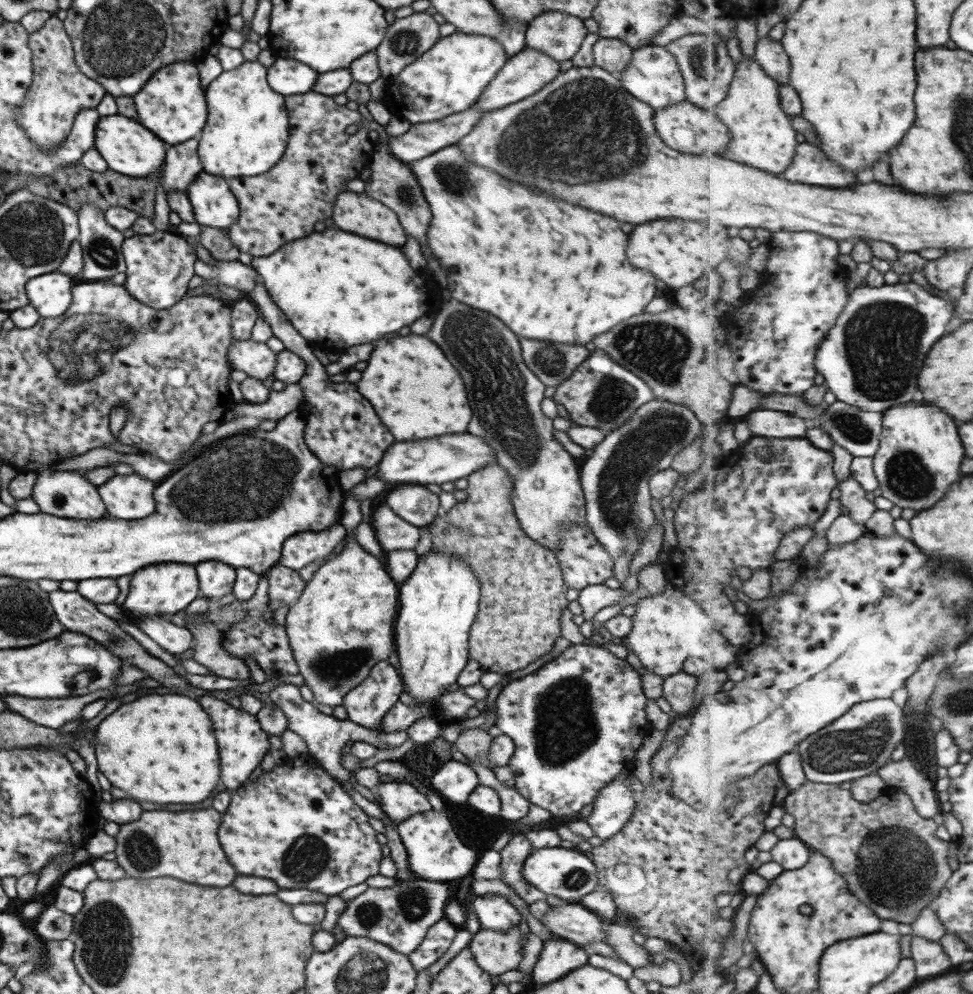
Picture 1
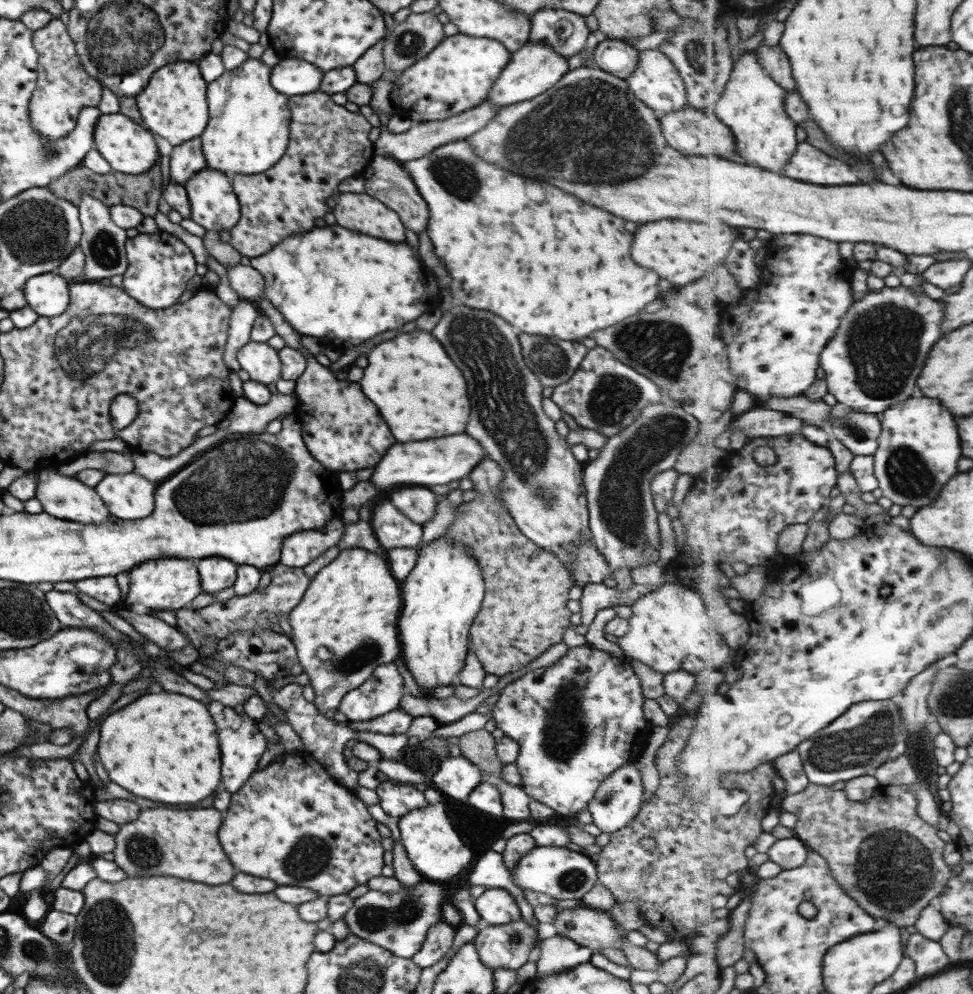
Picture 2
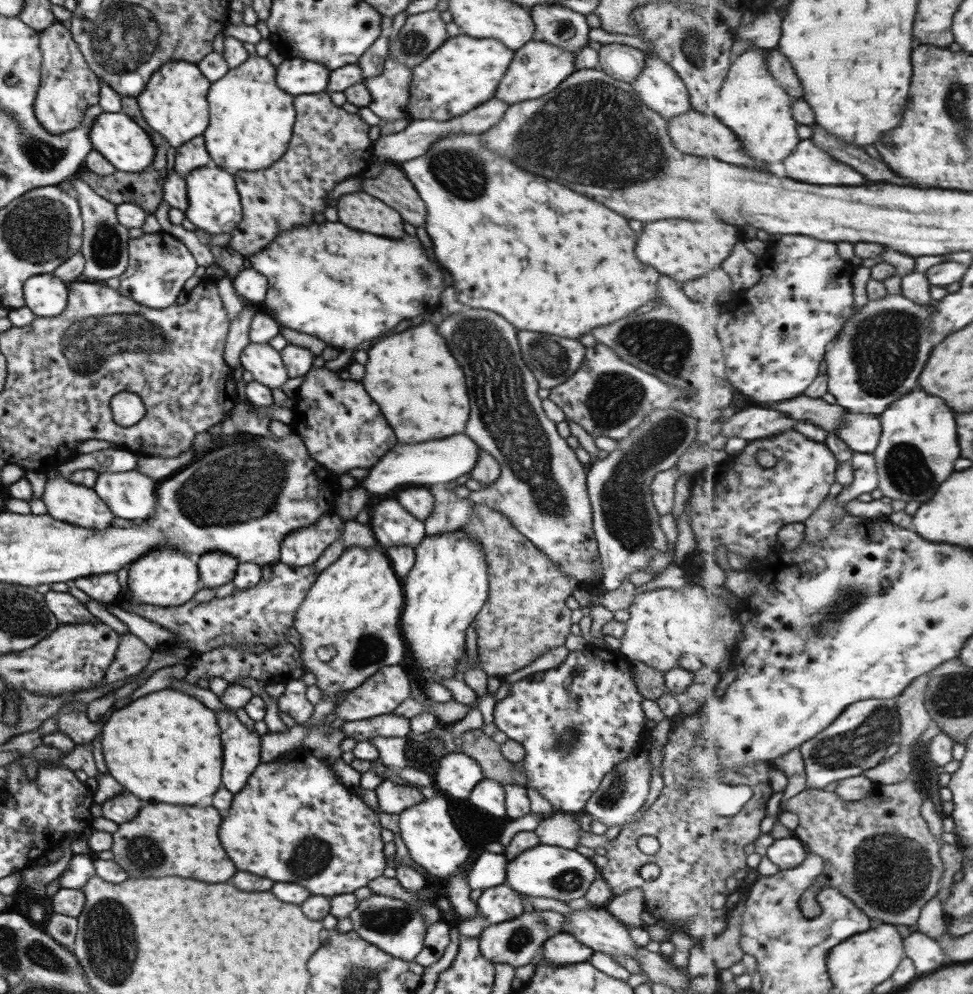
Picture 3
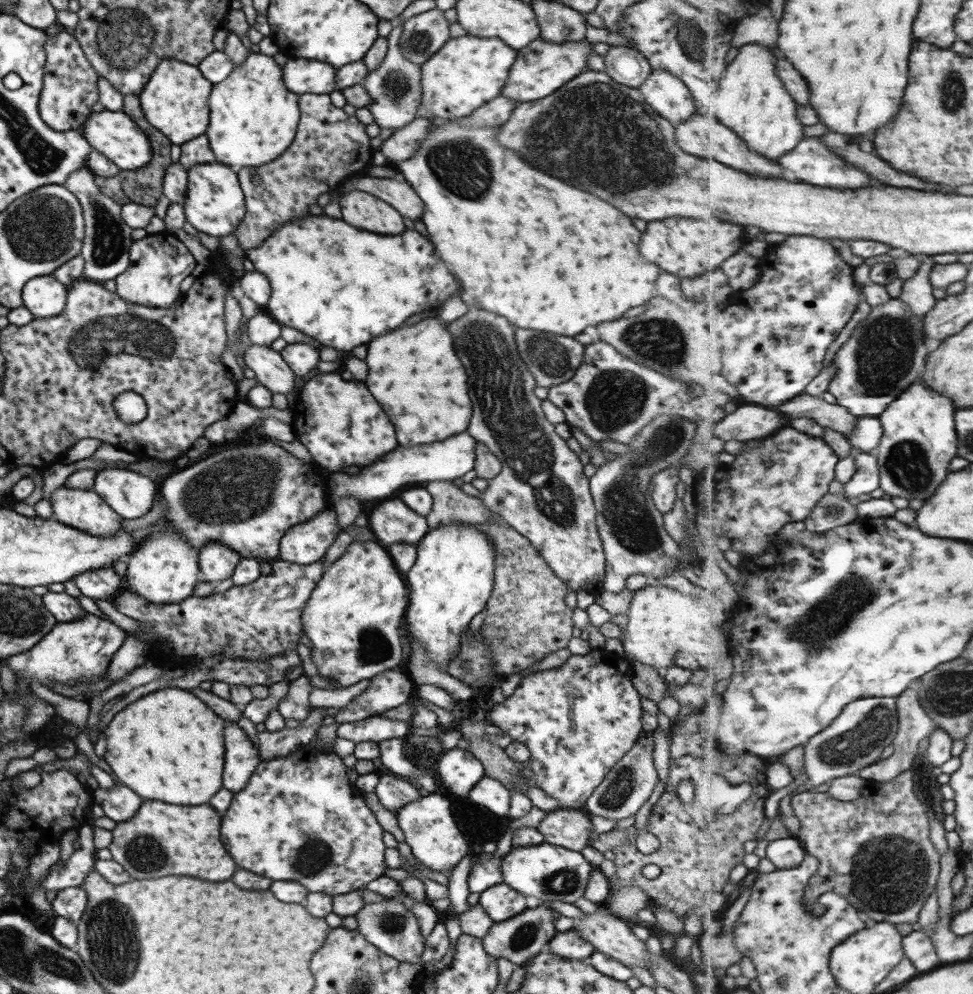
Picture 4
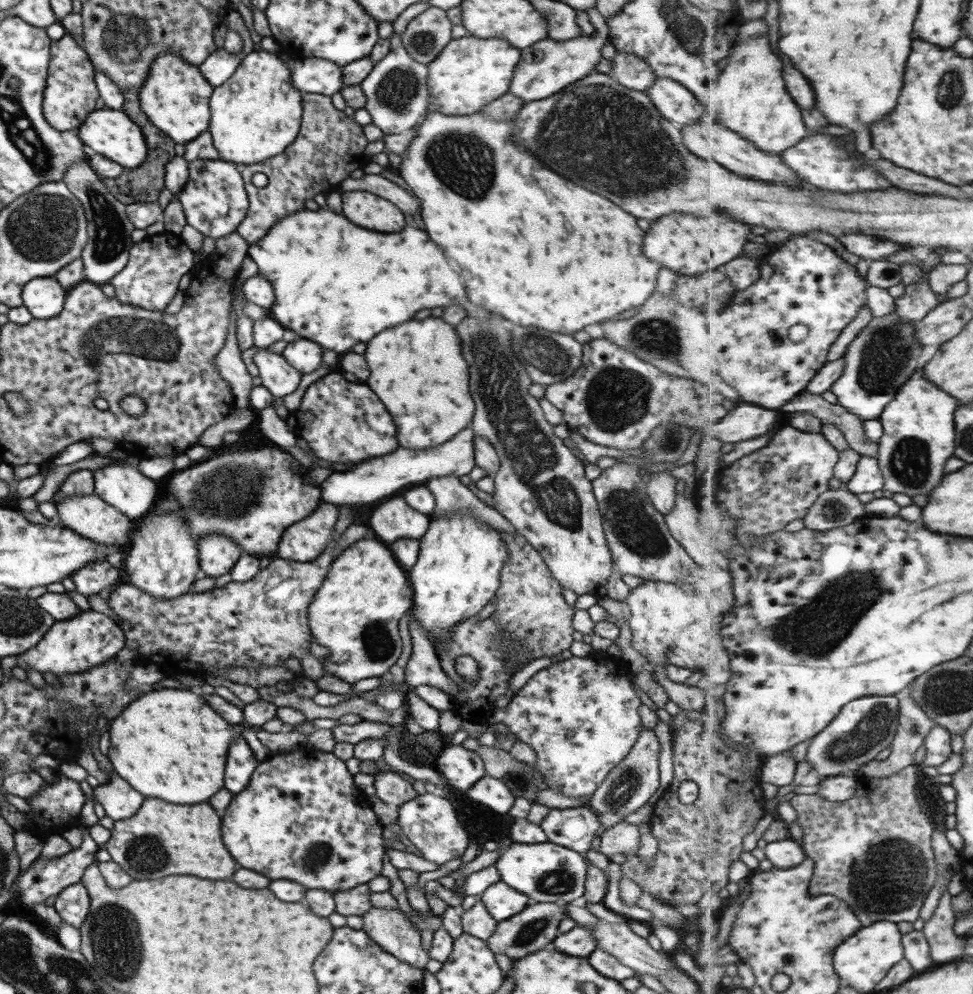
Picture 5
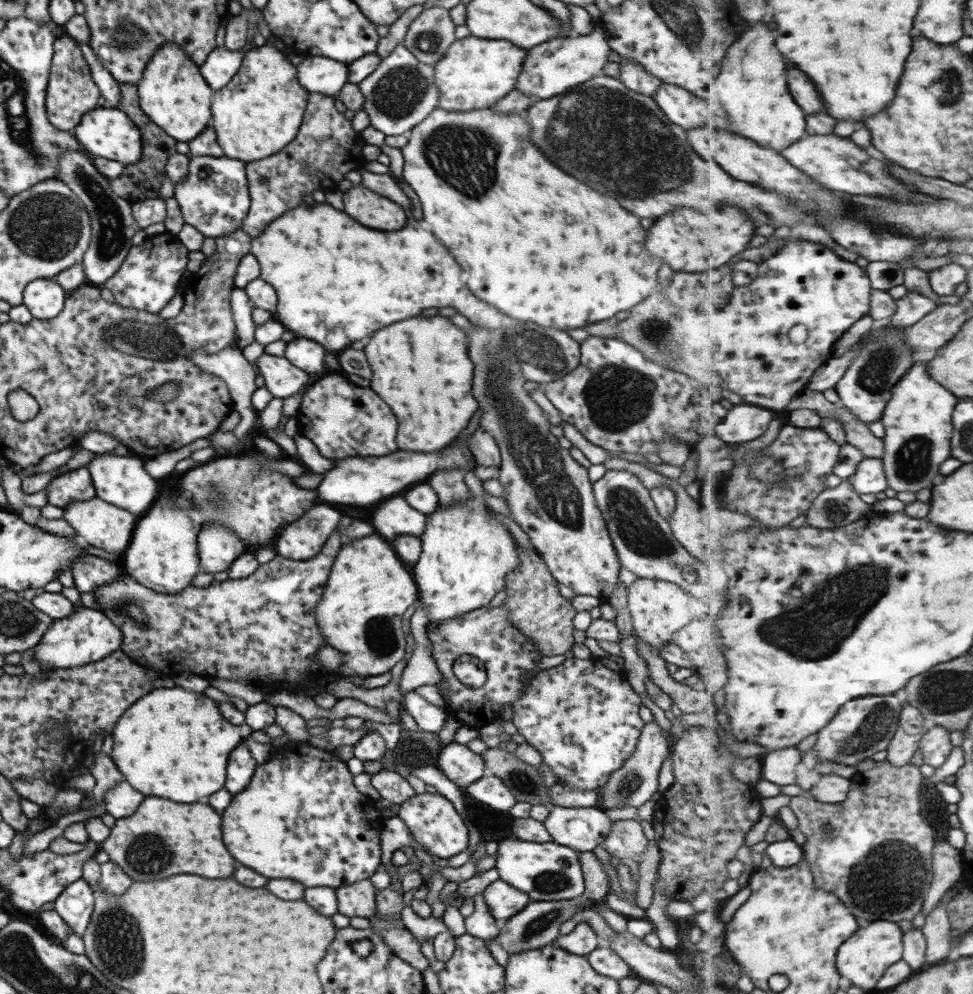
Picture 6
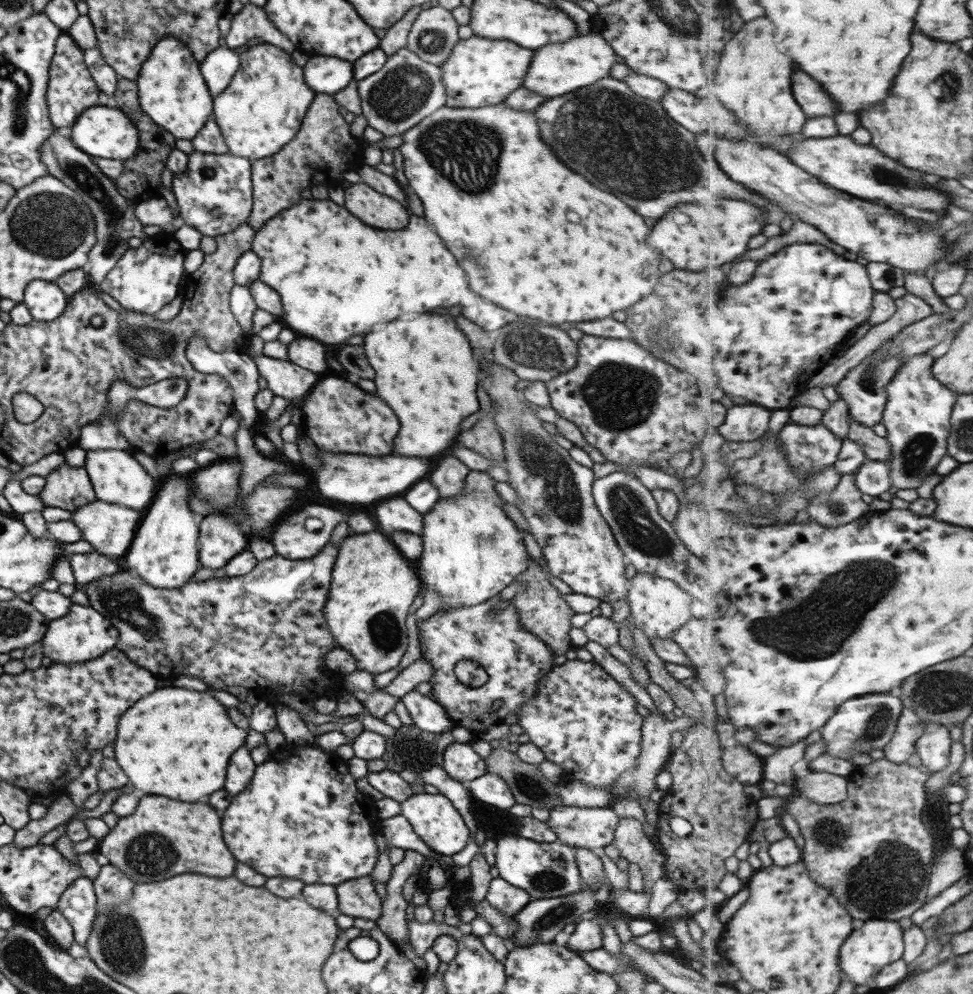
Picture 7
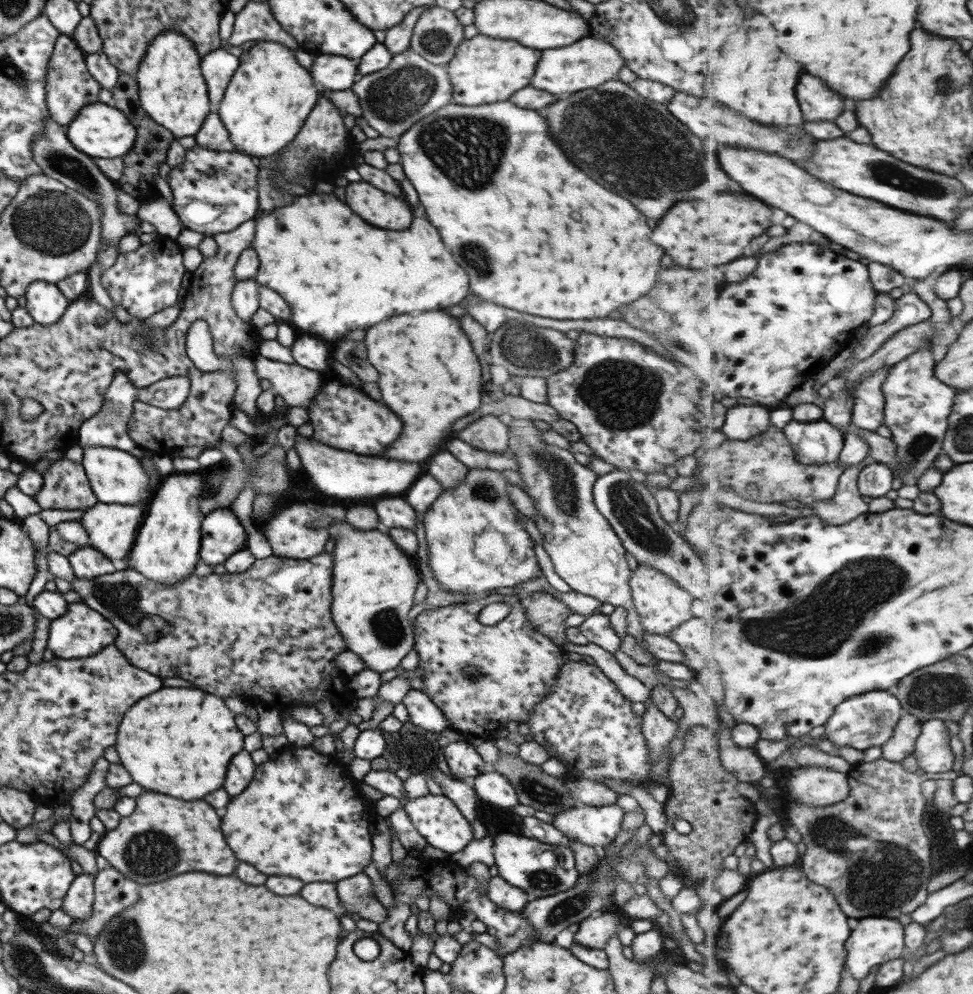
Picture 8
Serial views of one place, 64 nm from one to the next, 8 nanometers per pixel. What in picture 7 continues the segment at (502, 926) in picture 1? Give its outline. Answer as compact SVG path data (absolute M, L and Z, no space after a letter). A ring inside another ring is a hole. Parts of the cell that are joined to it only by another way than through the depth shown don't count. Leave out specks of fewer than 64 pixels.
M493 878L485 899L506 916L514 917L530 901L530 895L522 889L512 886L503 878Z

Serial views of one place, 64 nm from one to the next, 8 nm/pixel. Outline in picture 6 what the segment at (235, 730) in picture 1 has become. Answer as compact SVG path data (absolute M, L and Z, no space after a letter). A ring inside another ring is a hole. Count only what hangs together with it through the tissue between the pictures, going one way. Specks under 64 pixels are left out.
M243 740L238 748L230 754L228 760L228 776L226 776L226 790L228 792L242 792L248 782L252 780L252 774L258 763L252 757L248 744Z

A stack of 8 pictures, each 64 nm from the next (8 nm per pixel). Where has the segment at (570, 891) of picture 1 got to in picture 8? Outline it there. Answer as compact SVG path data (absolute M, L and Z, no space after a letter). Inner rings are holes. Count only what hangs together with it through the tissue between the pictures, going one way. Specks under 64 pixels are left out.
M517 834L493 835L493 855L495 858L495 868L497 869L498 874L508 884L521 888L524 892L527 892L527 898L530 901L570 890L570 888L577 883L577 880L581 875L575 866L573 850L565 843L551 845Z

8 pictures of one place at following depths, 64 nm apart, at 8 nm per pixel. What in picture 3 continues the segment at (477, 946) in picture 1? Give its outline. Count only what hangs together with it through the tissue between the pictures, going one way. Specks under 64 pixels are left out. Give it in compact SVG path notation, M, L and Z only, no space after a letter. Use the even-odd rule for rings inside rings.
M535 910L524 911L519 917L498 924L489 924L479 936L479 947L486 960L494 964L511 964L515 969L526 966L541 953L543 944L548 938L546 923L540 913Z

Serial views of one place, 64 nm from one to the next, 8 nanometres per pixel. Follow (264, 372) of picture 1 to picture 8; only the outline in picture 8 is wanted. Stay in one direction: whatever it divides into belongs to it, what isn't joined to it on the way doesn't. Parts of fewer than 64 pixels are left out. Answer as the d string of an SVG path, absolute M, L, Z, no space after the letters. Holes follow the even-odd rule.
M258 354L254 358L256 377L266 379L284 399L287 407L308 409L325 384L320 372L298 364L274 362Z

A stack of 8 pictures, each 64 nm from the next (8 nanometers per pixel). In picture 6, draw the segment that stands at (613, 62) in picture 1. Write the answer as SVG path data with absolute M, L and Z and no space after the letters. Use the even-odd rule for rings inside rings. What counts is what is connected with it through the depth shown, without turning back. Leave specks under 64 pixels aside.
M622 57L619 64L622 66L622 71L617 79L621 80L622 84L626 85L626 88L629 88L632 92L654 98L657 90L663 84L659 78L646 72L646 69L642 68L641 64L631 62L627 58Z

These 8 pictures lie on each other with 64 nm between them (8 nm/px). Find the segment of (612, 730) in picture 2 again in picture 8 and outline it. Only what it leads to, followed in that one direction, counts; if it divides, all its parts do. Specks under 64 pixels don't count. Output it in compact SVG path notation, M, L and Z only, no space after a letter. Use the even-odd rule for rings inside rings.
M584 661L568 662L559 670L553 691L531 710L526 724L534 736L534 741L546 750L547 746L553 748L553 751L548 752L551 758L561 760L568 769L572 768L574 776L580 776L580 779L602 783L604 778L623 781L645 778L651 770L651 750L642 734L643 717L632 711L631 703L596 665Z

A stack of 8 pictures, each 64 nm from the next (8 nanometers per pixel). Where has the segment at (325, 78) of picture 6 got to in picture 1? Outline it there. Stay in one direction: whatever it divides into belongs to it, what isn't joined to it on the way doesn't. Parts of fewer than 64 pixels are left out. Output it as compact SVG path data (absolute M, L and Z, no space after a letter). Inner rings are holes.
M276 59L268 67L267 81L282 96L304 94L313 90L319 72L294 59Z

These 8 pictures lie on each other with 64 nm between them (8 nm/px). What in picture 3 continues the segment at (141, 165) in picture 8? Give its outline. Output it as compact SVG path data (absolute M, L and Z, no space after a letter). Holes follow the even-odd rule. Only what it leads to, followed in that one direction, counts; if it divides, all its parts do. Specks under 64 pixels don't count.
M123 97L121 104L121 113L126 114L126 116L130 116L130 118L132 118L134 122L138 124L138 126L142 126L142 128L144 128L144 130L146 130L146 132L148 132L152 138L152 143L154 143L155 149L155 157L153 163L150 164L150 167L146 168L144 172L140 173L117 171L112 175L104 177L82 168L82 170L78 171L78 173L68 177L66 181L62 181L62 183L56 185L76 199L75 190L73 189L73 186L71 186L71 182L74 182L74 180L84 180L84 182L88 183L96 193L102 195L104 198L107 198L115 205L122 203L135 204L142 207L147 214L152 215L158 208L159 204L163 201L163 184L167 176L166 150L168 150L168 142L164 140L164 138L162 138L158 132L154 132L154 130L152 130L152 128L146 124L146 120L144 120L144 118L142 118L142 114L140 114L141 110L138 108L138 102L136 102L135 97Z

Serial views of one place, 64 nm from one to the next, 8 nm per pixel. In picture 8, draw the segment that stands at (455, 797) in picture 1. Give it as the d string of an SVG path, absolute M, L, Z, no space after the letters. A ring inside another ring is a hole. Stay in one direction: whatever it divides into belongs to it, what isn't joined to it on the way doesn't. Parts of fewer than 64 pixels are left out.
M465 740L448 744L443 754L451 772L460 780L471 781L489 769L475 747Z

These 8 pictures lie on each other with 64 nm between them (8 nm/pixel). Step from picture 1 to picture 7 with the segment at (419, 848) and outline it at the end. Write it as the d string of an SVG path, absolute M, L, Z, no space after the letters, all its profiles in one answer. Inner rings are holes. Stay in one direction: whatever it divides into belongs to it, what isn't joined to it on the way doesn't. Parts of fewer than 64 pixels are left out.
M422 793L412 795L401 803L401 812L413 826L414 832L437 853L444 862L457 852L460 852L471 840L468 825L462 815L443 794Z

